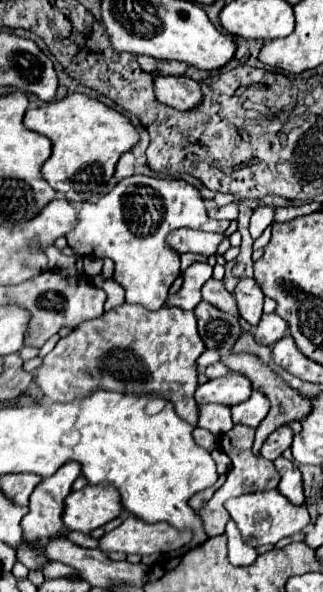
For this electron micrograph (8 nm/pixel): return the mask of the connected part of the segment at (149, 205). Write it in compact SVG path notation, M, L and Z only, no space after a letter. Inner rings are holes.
M132 175L96 203L84 203L78 211L78 225L66 233L66 241L82 257L110 257L114 261L114 281L124 287L126 303L158 311L168 297L170 285L180 276L180 257L166 245L166 235L180 227L224 233L228 225L228 221L206 217L198 189L186 181Z

